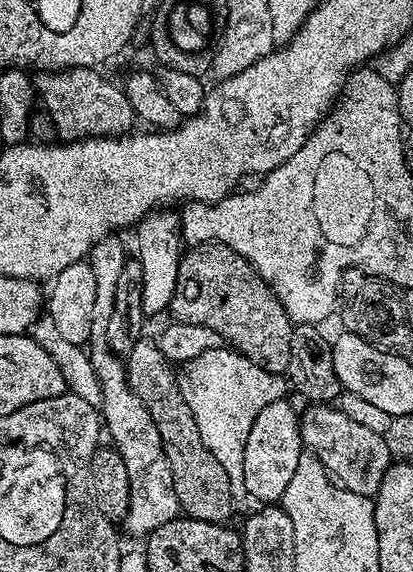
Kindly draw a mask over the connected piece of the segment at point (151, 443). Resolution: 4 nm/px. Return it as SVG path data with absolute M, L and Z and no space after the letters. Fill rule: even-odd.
M118 237L101 239L89 253L88 262L94 278L94 317L93 326L89 328L88 354L92 369L95 370L99 384L102 386L103 401L100 415L103 420L110 419L108 435L114 438L113 446L122 455L124 465L128 469L128 485L130 486L130 504L126 510L124 525L130 535L145 537L160 525L168 525L168 521L179 518L180 508L176 489L172 481L172 469L168 465L168 457L164 457L164 445L160 441L160 433L156 433L156 425L140 397L130 388L126 380L126 364L115 352L111 351L104 334L108 318L107 312L114 305L116 285L120 281L120 271L128 258L128 252L122 248Z

